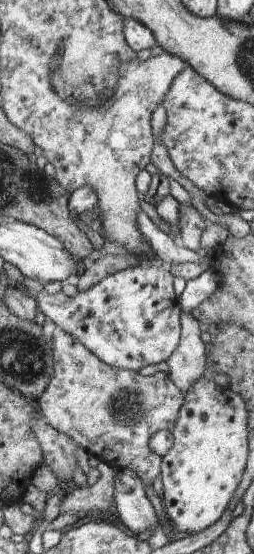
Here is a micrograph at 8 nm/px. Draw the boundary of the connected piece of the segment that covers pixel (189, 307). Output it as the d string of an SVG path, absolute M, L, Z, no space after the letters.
M212 267L198 279L187 281L179 296L182 312L192 314L196 311L202 303L208 301L218 291L221 281L222 277Z

